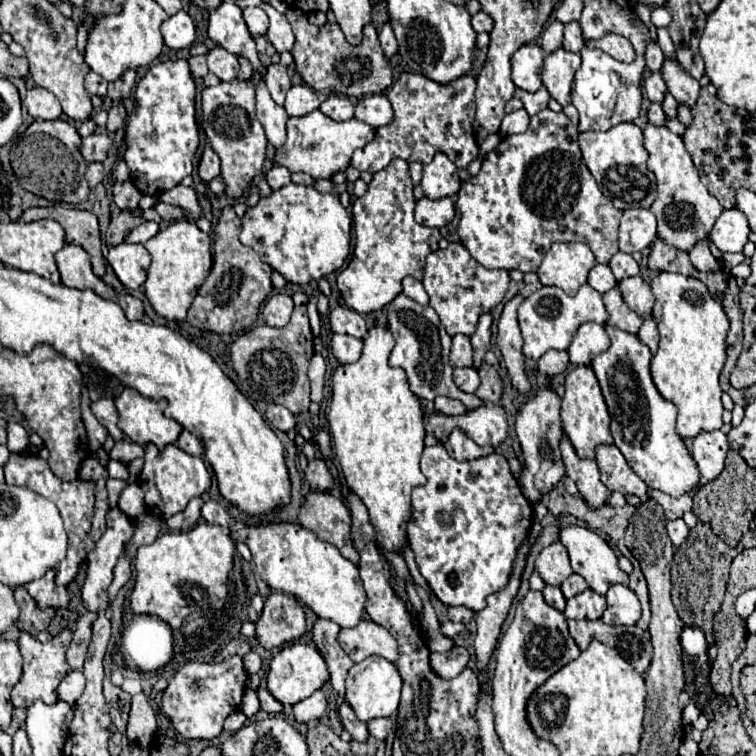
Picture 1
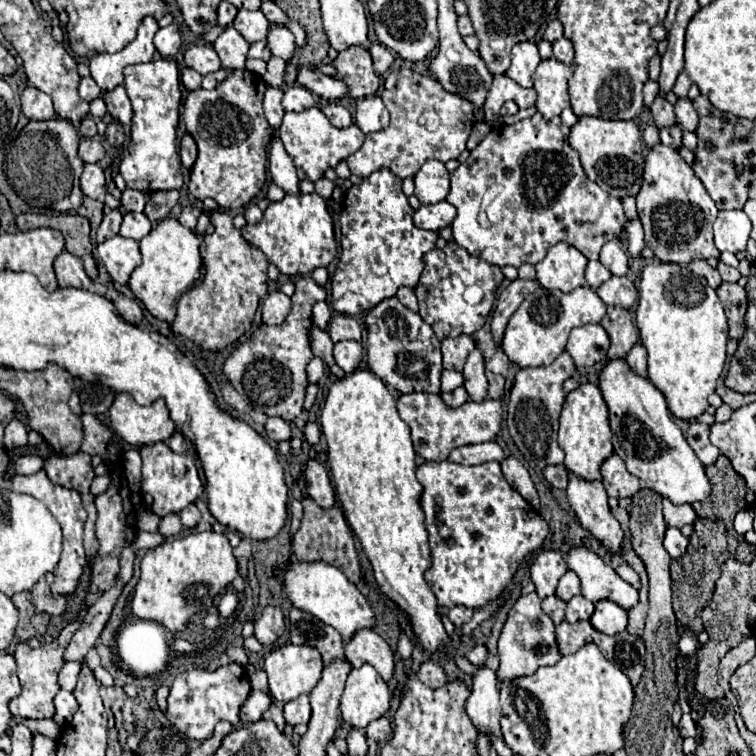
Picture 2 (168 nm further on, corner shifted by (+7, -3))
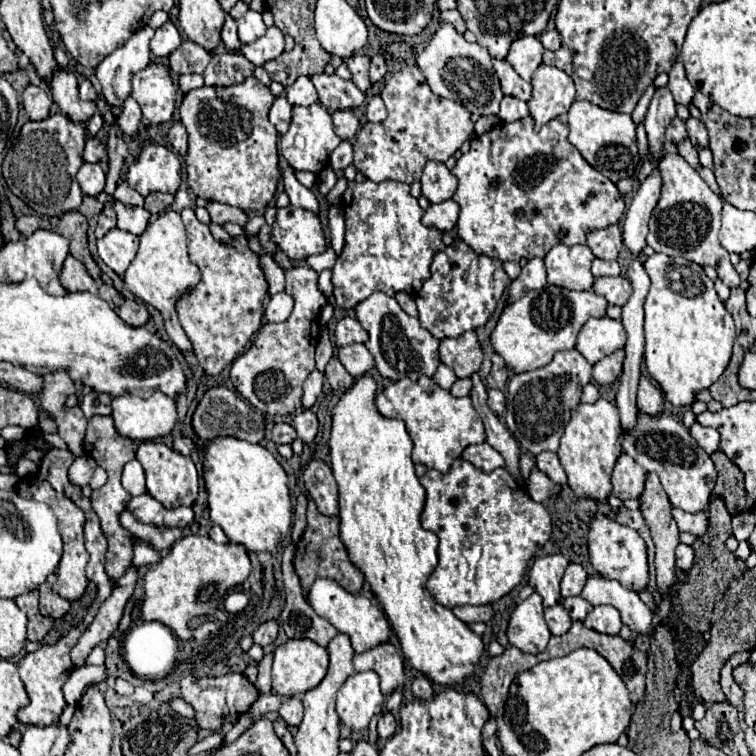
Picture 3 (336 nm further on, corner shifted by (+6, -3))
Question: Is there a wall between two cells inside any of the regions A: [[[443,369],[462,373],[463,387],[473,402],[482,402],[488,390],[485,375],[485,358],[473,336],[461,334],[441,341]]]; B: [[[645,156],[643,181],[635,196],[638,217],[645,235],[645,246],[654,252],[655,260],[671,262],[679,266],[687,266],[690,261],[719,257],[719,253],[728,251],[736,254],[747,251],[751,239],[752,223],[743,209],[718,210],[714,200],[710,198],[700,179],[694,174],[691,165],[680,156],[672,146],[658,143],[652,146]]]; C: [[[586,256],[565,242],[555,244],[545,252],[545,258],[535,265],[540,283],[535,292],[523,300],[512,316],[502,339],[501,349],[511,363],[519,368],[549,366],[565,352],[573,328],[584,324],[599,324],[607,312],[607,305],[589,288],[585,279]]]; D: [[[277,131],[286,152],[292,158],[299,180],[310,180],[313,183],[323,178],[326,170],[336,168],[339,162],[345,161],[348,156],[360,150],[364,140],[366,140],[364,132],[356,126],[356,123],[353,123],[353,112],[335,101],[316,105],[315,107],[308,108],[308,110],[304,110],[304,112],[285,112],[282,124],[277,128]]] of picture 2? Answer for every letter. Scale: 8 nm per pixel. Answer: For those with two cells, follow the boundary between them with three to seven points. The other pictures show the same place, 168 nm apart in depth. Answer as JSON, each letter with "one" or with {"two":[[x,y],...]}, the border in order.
{"A":{"two":[[476,345],[466,356],[461,369],[462,372]]},"B":{"two":[[719,211],[712,225],[712,241],[714,247],[719,252]]},"C":{"two":[[586,285],[576,287],[569,292],[556,288],[547,289],[543,286],[540,287]]},"D":{"two":[[320,105],[321,112],[333,125],[346,127],[353,123]]}}

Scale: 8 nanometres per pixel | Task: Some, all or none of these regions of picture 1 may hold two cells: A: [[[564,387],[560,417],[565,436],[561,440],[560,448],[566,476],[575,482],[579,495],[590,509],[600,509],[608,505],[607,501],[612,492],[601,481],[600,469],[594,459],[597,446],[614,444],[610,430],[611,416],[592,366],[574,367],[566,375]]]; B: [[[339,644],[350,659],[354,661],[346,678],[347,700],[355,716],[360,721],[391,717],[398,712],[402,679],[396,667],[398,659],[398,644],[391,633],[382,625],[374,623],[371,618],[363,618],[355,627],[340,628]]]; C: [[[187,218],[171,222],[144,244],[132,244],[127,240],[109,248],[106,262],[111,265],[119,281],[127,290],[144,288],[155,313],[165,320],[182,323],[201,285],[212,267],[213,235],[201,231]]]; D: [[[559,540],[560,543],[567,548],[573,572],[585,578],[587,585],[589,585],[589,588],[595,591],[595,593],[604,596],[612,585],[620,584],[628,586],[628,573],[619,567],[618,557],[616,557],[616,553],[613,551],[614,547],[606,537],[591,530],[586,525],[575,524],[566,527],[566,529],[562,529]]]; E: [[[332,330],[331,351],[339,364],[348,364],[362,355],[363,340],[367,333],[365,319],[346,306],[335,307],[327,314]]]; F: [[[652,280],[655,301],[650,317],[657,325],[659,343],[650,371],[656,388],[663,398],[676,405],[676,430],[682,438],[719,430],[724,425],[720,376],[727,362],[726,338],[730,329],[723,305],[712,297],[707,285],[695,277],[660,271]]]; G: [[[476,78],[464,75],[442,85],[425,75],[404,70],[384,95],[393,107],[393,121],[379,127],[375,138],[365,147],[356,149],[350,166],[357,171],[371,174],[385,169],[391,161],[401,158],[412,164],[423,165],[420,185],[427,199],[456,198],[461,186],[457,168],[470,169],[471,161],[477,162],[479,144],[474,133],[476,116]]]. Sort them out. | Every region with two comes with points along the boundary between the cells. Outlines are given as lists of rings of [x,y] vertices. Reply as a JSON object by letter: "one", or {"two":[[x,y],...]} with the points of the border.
{"A":{"two":[[566,435],[574,452],[580,458],[593,460]]},"B":{"two":[[354,664],[372,654],[383,656],[395,664]]},"C":{"two":[[144,244],[151,260],[146,268],[142,287]]},"D":"one","E":{"two":[[333,334],[343,333],[361,339]]},"F":"one","G":{"two":[[423,166],[440,151],[458,167]]}}

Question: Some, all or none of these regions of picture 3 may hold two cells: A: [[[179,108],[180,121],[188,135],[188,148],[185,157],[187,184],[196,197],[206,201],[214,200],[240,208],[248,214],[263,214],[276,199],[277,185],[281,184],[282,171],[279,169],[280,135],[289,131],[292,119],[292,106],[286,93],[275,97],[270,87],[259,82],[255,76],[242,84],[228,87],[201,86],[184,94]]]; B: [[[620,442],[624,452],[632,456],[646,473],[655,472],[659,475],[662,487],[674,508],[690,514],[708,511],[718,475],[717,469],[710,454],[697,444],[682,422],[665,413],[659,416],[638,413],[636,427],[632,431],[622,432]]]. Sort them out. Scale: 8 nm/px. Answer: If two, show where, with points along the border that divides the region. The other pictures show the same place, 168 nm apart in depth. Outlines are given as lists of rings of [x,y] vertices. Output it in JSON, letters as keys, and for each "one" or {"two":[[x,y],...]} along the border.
{"A":{"two":[[275,97],[268,111],[268,119],[279,135]]},"B":"one"}

